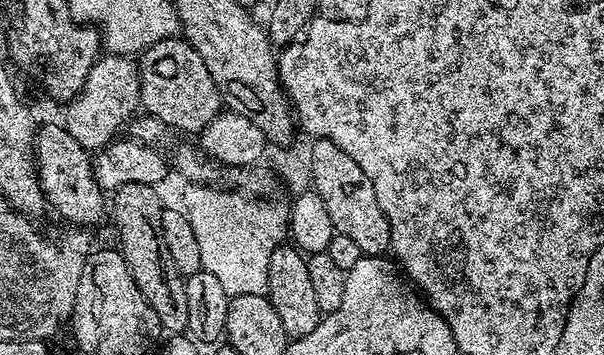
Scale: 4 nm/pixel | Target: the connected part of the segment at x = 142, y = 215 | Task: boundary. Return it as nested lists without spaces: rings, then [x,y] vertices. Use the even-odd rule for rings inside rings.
[[[127,183],[111,195],[111,219],[117,226],[117,239],[123,261],[127,261],[127,269],[131,269],[131,277],[135,277],[135,285],[139,285],[139,293],[147,297],[147,305],[155,309],[155,317],[159,317],[162,328],[169,333],[188,332],[187,325],[187,289],[185,276],[175,269],[171,261],[171,253],[167,253],[167,245],[163,241],[163,217],[166,208],[161,207],[161,195],[156,186],[148,187],[138,183]]]

